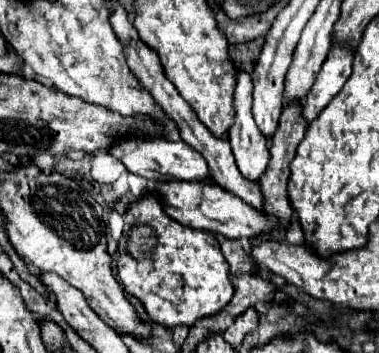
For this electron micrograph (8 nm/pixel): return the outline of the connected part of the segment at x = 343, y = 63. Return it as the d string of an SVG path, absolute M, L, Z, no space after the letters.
M336 46L330 50L330 58L326 58L326 66L322 66L322 74L318 74L310 94L302 102L302 118L312 122L318 114L328 106L328 102L342 90L352 72L352 50Z

